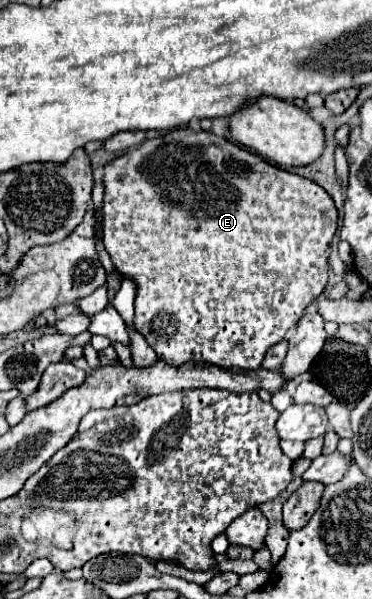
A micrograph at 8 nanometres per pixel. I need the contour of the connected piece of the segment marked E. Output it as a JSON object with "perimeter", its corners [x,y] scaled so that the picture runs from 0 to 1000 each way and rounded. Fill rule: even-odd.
{"perimeter":[[[508,210],[465,217],[444,227],[390,234],[374,247],[309,264],[282,277],[282,334],[277,334],[277,407],[298,424],[315,454],[347,457],[368,471],[363,501],[363,548],[390,561],[395,574],[417,584],[422,598],[449,608],[497,608],[508,601],[589,608],[599,614],[696,618],[728,574],[755,571],[772,551],[798,541],[820,511],[841,504],[879,474],[879,414],[906,387],[906,347],[890,327],[847,304],[782,290],[707,267],[702,260],[642,247],[610,230],[589,230],[573,220],[524,220]]]}

